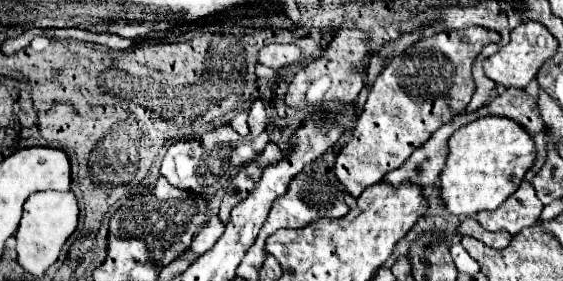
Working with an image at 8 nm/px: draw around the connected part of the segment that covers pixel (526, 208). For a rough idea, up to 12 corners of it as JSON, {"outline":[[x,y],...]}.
{"outline":[[528,179],[496,211],[480,211],[488,231],[536,225],[544,205]]}

